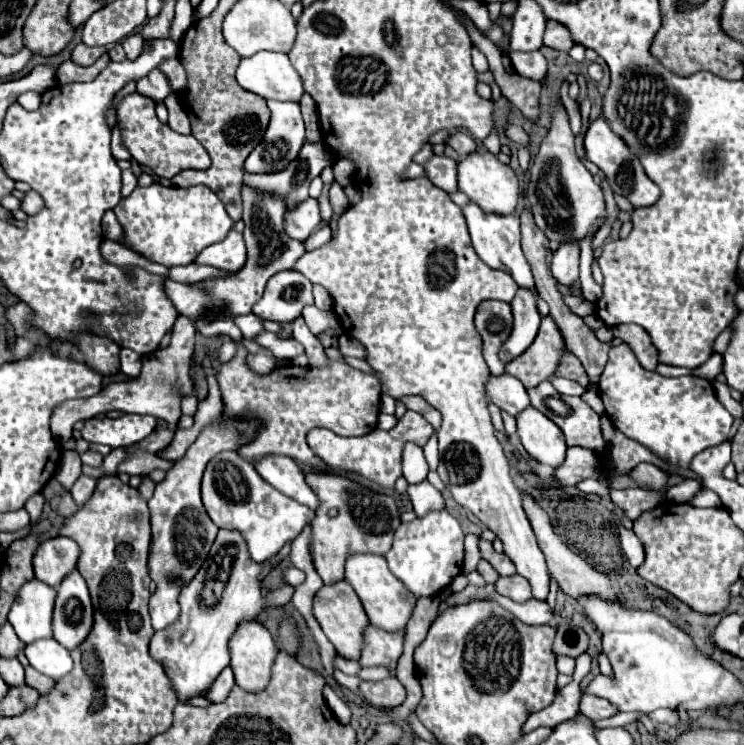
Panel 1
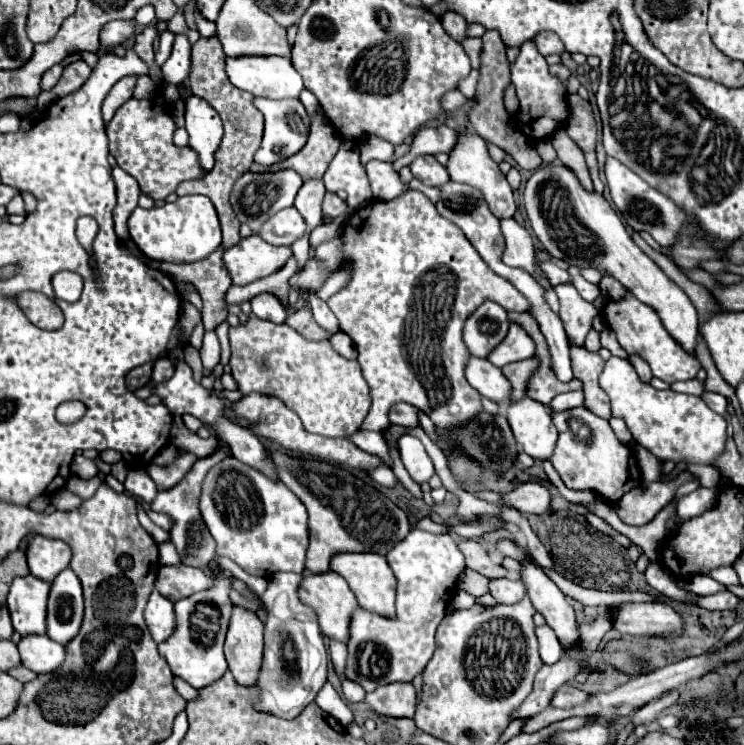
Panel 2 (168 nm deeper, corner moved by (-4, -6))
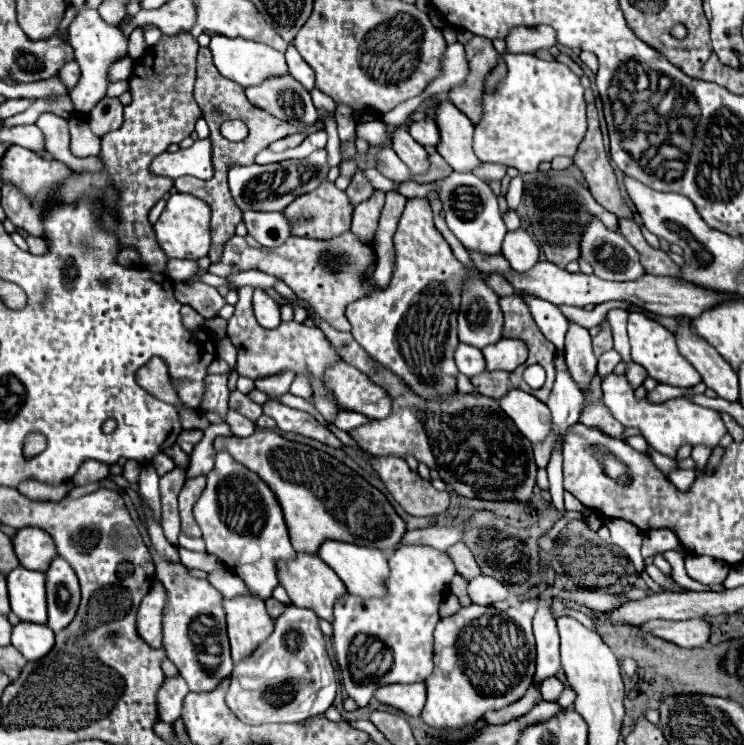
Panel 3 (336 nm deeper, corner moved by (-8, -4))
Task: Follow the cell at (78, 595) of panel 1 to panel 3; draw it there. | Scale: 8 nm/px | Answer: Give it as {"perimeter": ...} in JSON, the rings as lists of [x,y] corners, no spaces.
{"perimeter":[[[54,558],[46,570],[46,598],[48,598],[48,628],[60,632],[66,628],[80,604],[80,584],[70,564],[64,558]]]}

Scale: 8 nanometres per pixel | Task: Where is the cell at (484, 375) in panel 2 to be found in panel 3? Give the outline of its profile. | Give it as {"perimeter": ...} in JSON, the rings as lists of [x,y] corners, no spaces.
{"perimeter":[[[458,344],[454,358],[456,358],[456,366],[458,366],[458,370],[460,370],[462,374],[466,374],[468,378],[486,372],[486,364],[484,364],[486,360],[484,360],[482,352],[480,352],[478,348],[474,348],[474,346]]]}

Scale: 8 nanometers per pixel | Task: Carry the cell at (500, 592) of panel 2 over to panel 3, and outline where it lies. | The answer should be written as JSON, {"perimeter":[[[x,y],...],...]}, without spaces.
{"perimeter":[[[478,576],[478,578],[470,580],[468,594],[470,594],[472,602],[482,604],[482,606],[490,606],[496,600],[506,600],[508,588],[510,586],[502,584],[502,580],[498,580],[496,576]]]}

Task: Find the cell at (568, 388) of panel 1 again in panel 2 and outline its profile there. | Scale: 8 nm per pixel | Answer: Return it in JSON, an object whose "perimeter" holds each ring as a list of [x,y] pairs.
{"perimeter":[[[564,392],[560,396],[556,396],[552,402],[550,402],[550,408],[556,412],[562,412],[562,410],[572,410],[574,406],[582,406],[582,392]]]}

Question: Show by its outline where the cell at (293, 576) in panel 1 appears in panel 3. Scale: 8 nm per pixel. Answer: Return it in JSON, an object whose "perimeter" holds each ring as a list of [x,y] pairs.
{"perimeter":[[[286,604],[284,612],[274,620],[270,638],[234,666],[226,704],[242,722],[302,722],[332,706],[336,696],[336,672],[326,652],[326,640],[318,620],[310,608]]]}

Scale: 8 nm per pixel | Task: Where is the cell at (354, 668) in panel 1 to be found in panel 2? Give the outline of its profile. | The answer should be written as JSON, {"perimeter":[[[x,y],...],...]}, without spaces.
{"perimeter":[[[330,640],[330,656],[332,656],[332,662],[334,662],[334,668],[338,672],[338,676],[344,680],[344,674],[342,674],[342,666],[346,664],[346,644],[344,642],[338,642],[338,640]]]}

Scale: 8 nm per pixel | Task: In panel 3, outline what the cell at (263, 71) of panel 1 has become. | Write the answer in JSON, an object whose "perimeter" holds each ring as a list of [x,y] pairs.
{"perimeter":[[[214,34],[210,40],[210,50],[212,50],[214,64],[216,64],[218,72],[224,78],[228,78],[244,88],[262,84],[262,80],[268,80],[270,76],[286,76],[288,74],[288,64],[284,60],[284,54],[270,48],[268,44],[242,40],[242,38],[226,38],[222,34]]]}

